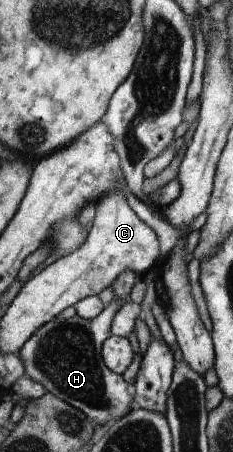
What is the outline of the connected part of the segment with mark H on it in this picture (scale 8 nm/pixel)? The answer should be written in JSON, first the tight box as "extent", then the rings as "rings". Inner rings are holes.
{"extent":[18,299,135,427],"rings":[[[113,299],[98,317],[91,320],[83,318],[78,313],[71,318],[54,318],[37,329],[18,355],[22,360],[25,375],[40,382],[46,391],[54,393],[60,400],[81,409],[96,423],[96,427],[110,426],[135,406],[133,387],[126,382],[122,374],[117,374],[108,367],[103,356],[103,345],[112,336],[112,319],[121,306],[119,300]]]}

